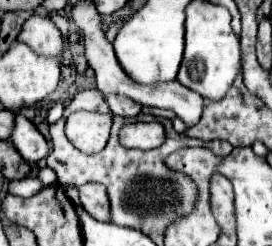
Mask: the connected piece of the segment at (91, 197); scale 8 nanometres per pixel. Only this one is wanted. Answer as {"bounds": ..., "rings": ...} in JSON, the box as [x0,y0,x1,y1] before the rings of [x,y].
{"bounds":[78,183,110,221],"rings":[[[86,183],[78,187],[80,193],[80,203],[88,213],[98,219],[98,221],[110,221],[110,203],[104,185],[100,183]]]}

